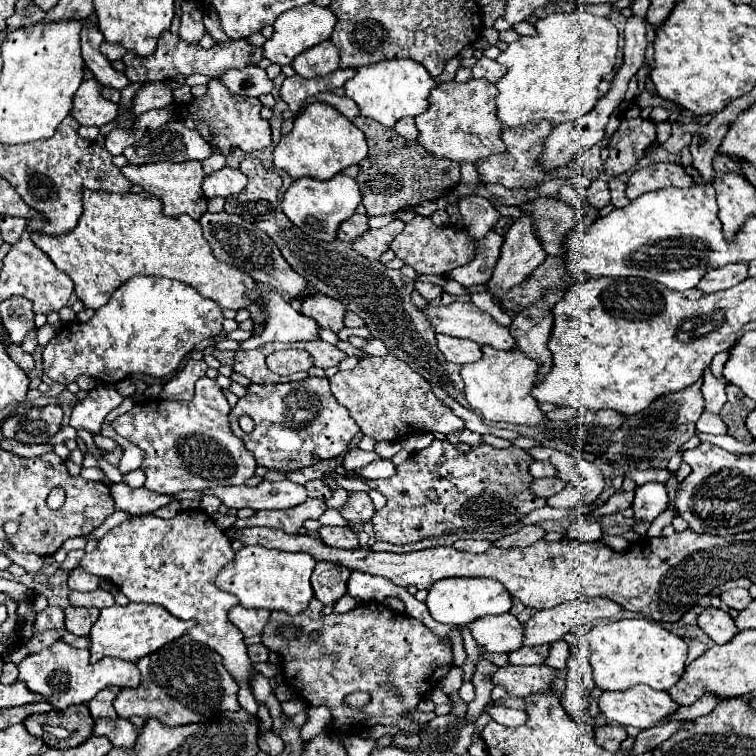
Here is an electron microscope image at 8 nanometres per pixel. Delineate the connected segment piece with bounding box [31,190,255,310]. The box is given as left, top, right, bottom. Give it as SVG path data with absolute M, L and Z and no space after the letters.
M83 190L81 202L83 214L73 230L57 236L31 232L31 240L59 270L69 274L75 284L75 294L85 308L101 308L119 284L139 274L179 280L195 288L201 296L215 300L221 308L241 310L251 304L243 294L243 290L253 290L255 286L251 276L215 258L211 246L203 238L201 224L191 216L165 216L161 212L161 200L155 194Z

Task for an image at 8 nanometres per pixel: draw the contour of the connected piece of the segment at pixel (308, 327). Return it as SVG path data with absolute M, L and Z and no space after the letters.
M277 292L261 294L259 302L265 314L265 332L257 338L249 338L241 342L243 350L253 350L267 342L299 342L299 340L315 340L319 332L319 324L315 320L303 316L293 310L287 300L283 300Z

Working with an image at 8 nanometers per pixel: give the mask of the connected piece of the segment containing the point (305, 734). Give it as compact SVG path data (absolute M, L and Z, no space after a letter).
M309 706L307 714L309 714L309 718L307 718L305 726L301 728L301 738L303 740L309 740L311 736L317 736L317 734L325 732L331 724L331 712L325 706L317 706L317 708Z

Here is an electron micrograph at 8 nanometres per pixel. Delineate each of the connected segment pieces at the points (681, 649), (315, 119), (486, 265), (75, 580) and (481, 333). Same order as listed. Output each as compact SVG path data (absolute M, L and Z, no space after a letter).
M647 618L601 622L585 636L591 650L593 680L601 690L625 690L635 684L647 684L655 690L669 690L685 672L687 644L677 634Z
M313 102L305 108L305 112L299 118L295 118L293 130L281 136L281 142L273 150L273 164L275 168L287 170L293 180L303 176L329 180L343 168L359 164L365 156L367 156L365 134L333 106Z
M495 230L487 232L487 236L483 236L483 240L477 242L475 258L469 264L451 270L449 276L453 280L457 280L461 286L485 284L495 270L495 264L499 260L499 252L501 252L501 244L503 244L503 236L499 232L495 232Z
M75 568L69 574L69 588L79 590L79 592L91 592L99 588L99 578L91 576L89 572L83 572L81 568Z
M451 302L447 306L423 306L421 312L429 318L437 334L469 338L479 346L491 344L497 350L515 346L509 328L497 324L487 312L475 308L471 302Z

